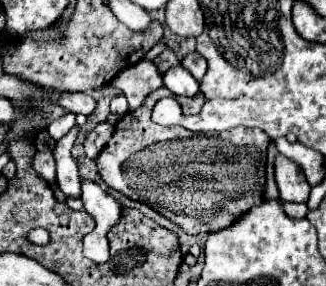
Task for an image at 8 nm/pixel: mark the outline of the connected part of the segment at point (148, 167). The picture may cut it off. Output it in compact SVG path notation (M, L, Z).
M166 87L154 91L136 111L126 113L116 123L112 139L96 157L98 175L108 187L150 205L190 235L220 231L236 215L262 201L270 139L260 129L244 127L222 133L192 133L180 125L156 125L150 113L162 97L172 97L172 93Z

